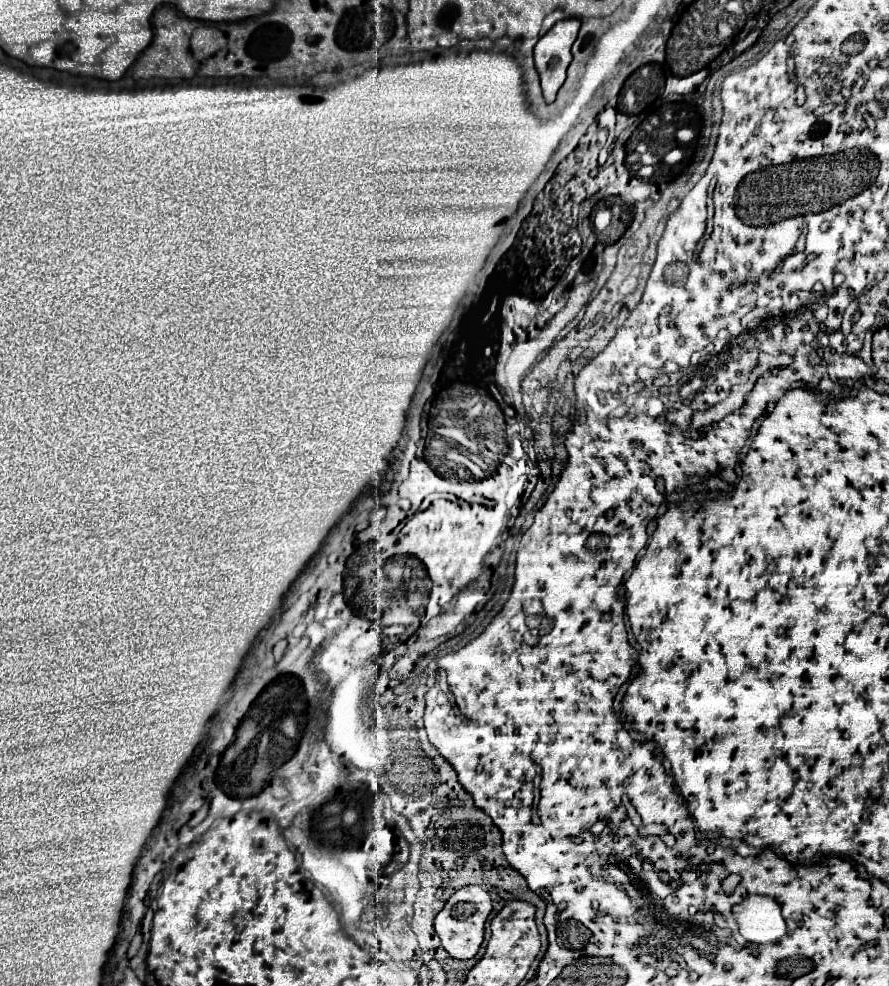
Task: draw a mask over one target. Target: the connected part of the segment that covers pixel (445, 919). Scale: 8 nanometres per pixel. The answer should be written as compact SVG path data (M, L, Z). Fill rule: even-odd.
M464 886L448 898L444 908L434 918L434 930L440 936L444 950L452 958L466 960L466 958L476 956L476 952L484 940L484 922L486 922L490 910L492 910L492 900L482 886Z

